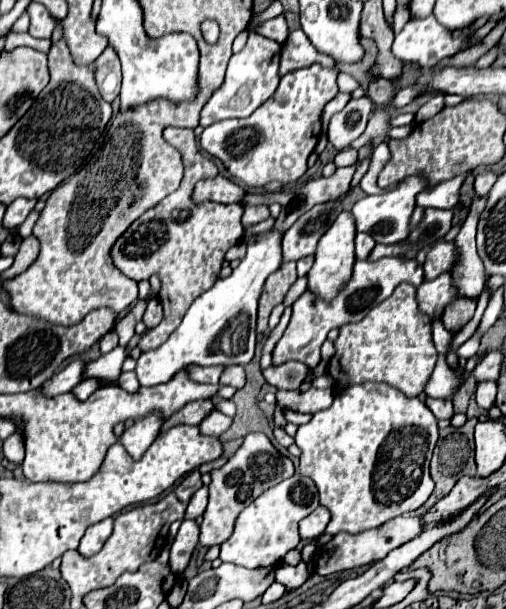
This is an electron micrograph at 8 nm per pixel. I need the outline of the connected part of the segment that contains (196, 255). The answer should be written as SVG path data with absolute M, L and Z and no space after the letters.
M167 127L165 129L165 141L171 143L183 157L185 165L185 177L179 185L179 189L171 195L167 195L161 203L155 207L147 209L135 223L127 227L127 231L113 243L109 257L113 265L129 279L133 281L143 281L149 279L153 273L159 275L161 279L161 289L159 289L159 303L163 305L165 317L163 321L153 327L149 333L143 335L139 341L141 351L148 351L159 347L167 337L179 327L179 321L187 313L189 305L211 285L217 281L217 273L223 263L223 255L227 253L229 247L239 243L239 235L243 235L243 225L241 225L241 215L243 215L243 205L241 203L203 203L195 205L191 201L193 187L199 179L205 177L215 177L219 169L215 163L201 153L197 147L197 139L191 129L177 129L177 127Z

